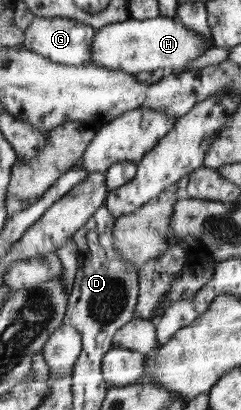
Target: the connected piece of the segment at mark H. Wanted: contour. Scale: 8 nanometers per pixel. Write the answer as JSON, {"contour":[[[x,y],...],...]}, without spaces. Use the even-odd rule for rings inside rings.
{"contour":[[[160,16],[148,20],[129,19],[126,22],[117,22],[103,26],[93,35],[90,46],[92,64],[133,74],[157,69],[179,71],[214,46],[213,40],[204,40],[202,34],[185,27],[176,17],[171,19]]]}

